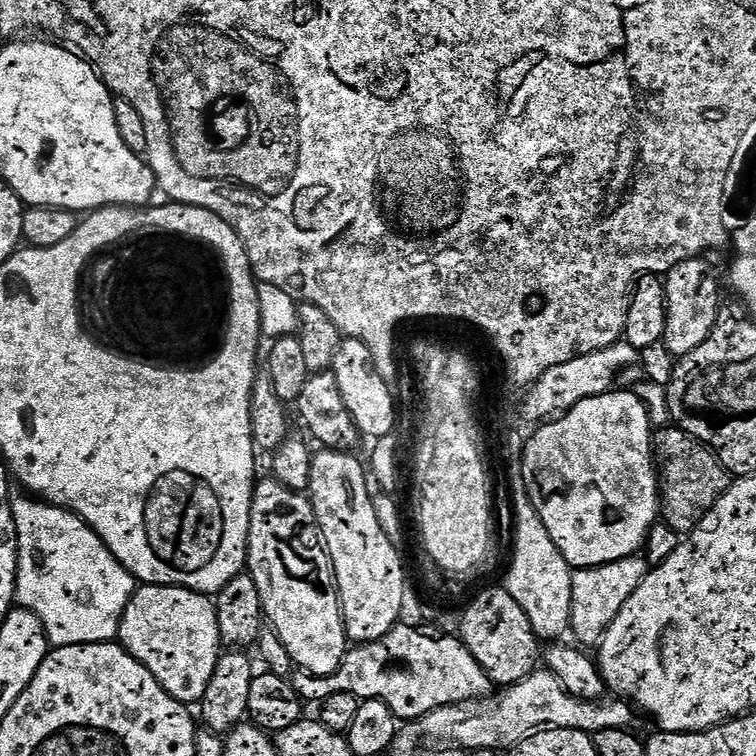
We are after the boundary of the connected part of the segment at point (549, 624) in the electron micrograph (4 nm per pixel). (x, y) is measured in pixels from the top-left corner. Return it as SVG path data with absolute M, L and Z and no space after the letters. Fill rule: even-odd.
M516 476L512 482L512 496L516 508L514 556L505 589L522 606L539 639L550 642L567 635L571 629L570 606L573 598L573 569L562 557L561 551L547 533L538 512L530 502L525 480Z

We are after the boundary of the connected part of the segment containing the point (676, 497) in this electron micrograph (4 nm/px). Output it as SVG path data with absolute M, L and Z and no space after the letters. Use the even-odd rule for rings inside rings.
M667 426L655 433L654 448L662 465L660 482L660 506L663 523L679 534L687 534L706 518L706 514L722 498L730 483L730 473L720 465L716 453L686 434L681 428Z

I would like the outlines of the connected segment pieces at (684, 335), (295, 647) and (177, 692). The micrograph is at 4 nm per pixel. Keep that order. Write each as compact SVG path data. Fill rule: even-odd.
M704 258L683 260L663 277L666 290L666 330L662 343L674 358L690 354L690 350L698 350L698 346L710 338L720 316L720 280L706 261Z
M274 478L267 479L257 483L256 493L252 495L246 572L254 578L254 586L258 586L265 621L286 646L293 665L312 676L329 676L339 670L350 647L349 638L344 632L344 615L340 609L340 592L336 589L332 559L324 544L324 537L320 535L311 499L303 492L290 490Z
M167 584L137 587L120 619L118 640L172 697L189 706L206 694L222 655L215 603L205 593Z

